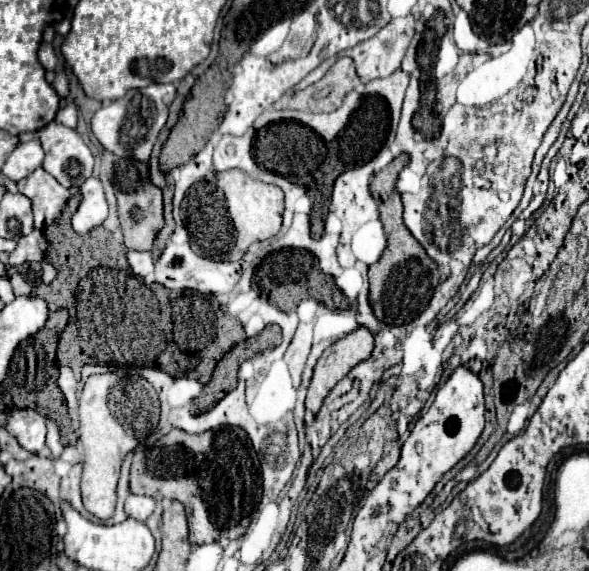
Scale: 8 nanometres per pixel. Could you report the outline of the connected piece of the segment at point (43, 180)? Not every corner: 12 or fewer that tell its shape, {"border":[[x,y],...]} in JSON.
{"border":[[42,167],[18,181],[36,229],[58,223],[70,191]]}

